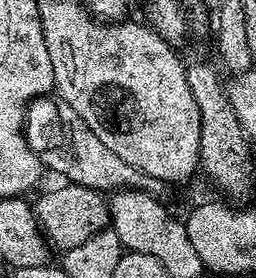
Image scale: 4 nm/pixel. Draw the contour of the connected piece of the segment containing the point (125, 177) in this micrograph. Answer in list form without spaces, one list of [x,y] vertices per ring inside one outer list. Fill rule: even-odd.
[[[62,105],[64,117],[70,121],[70,146],[53,149],[41,154],[41,163],[51,173],[62,176],[63,180],[83,187],[94,188],[101,193],[112,193],[121,189],[137,186],[141,182],[141,175],[133,166],[127,165],[116,153],[111,152],[103,144],[86,121],[71,109],[70,105]]]

